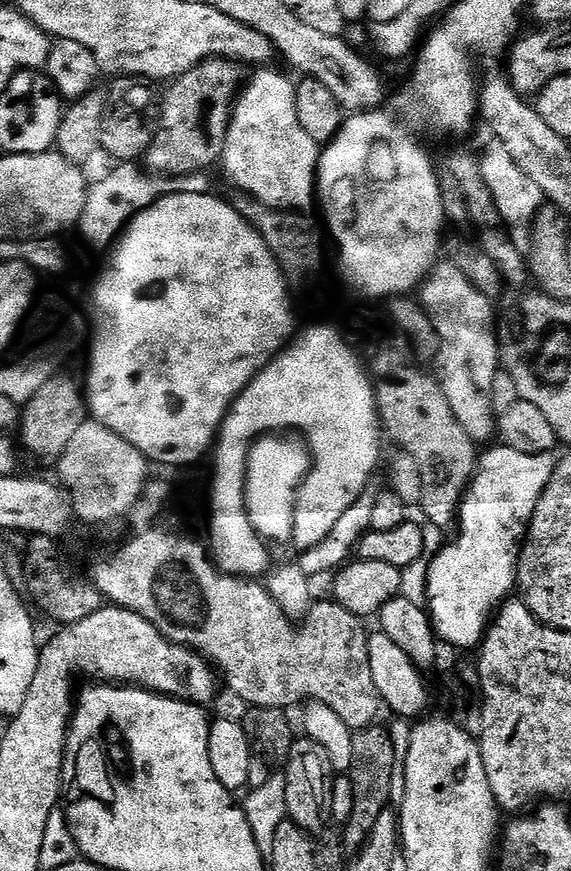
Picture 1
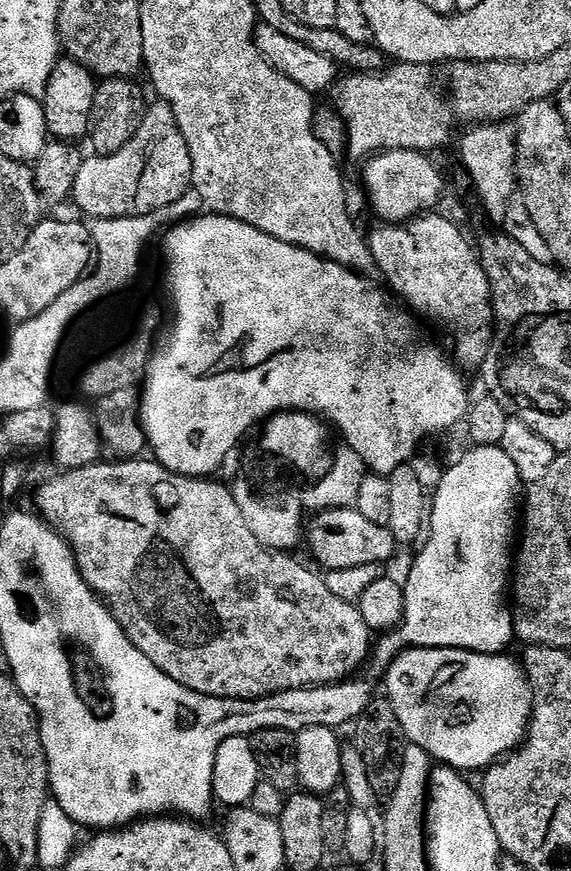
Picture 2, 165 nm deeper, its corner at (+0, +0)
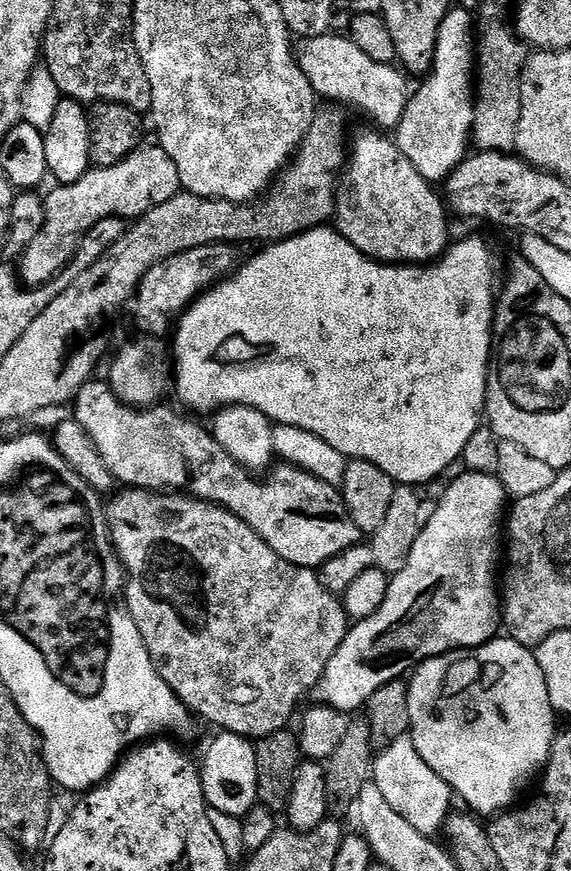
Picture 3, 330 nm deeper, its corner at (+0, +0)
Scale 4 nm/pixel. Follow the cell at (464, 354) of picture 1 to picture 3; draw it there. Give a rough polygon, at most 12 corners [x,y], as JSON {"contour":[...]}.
{"contour":[[395,139],[353,144],[334,227],[371,260],[450,247],[445,201]]}

